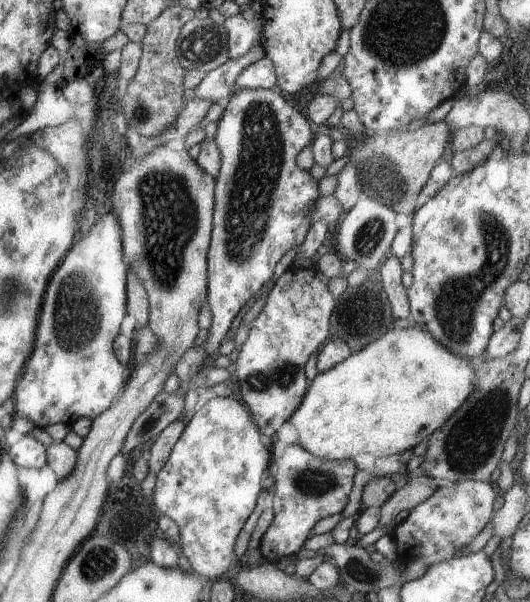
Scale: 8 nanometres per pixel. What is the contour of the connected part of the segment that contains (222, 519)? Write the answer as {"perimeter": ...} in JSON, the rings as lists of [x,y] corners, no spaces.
{"perimeter":[[[233,396],[214,397],[198,406],[175,442],[166,464],[157,472],[151,499],[154,499],[158,514],[170,516],[178,525],[179,546],[183,555],[190,561],[192,572],[205,581],[217,579],[230,567],[239,565],[235,551],[238,535],[257,505],[257,498],[263,489],[260,480],[264,470],[273,466],[272,453],[260,441],[260,435],[252,415],[242,402]]]}

